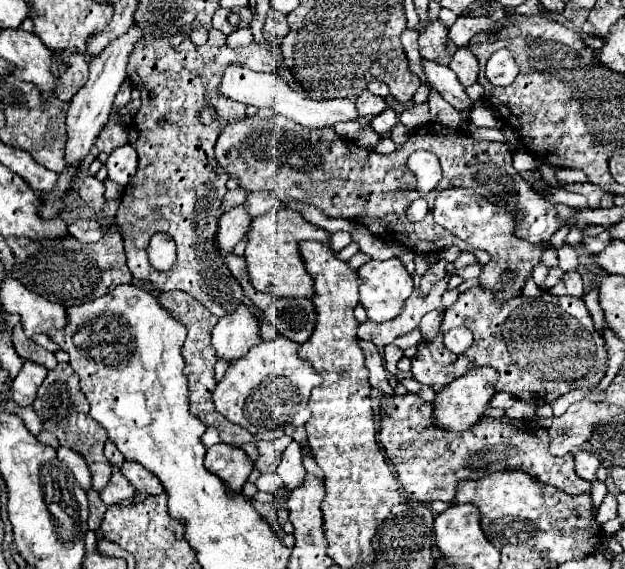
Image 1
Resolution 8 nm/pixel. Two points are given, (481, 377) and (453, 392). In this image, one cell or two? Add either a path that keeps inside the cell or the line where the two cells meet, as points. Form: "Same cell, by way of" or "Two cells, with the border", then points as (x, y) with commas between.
Same cell, by way of (467, 383)

